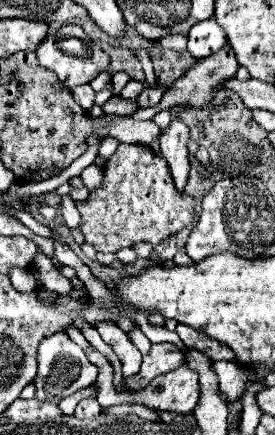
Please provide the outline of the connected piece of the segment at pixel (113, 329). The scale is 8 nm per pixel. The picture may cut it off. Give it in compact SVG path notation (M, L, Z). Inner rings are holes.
M98 323L96 329L102 339L116 352L116 356L122 362L122 378L138 374L142 354L138 348L130 342L130 338L118 326L112 323Z

